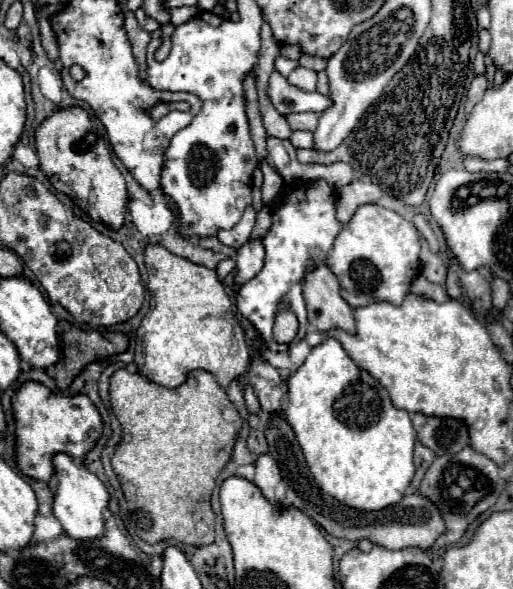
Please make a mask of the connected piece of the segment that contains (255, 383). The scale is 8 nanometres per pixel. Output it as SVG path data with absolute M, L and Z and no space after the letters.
M260 356L252 358L250 370L248 370L248 382L254 388L254 394L258 396L260 404L262 404L262 412L272 414L272 412L280 412L282 410L282 390L280 390L280 374L276 368L272 368L266 360L262 360Z

